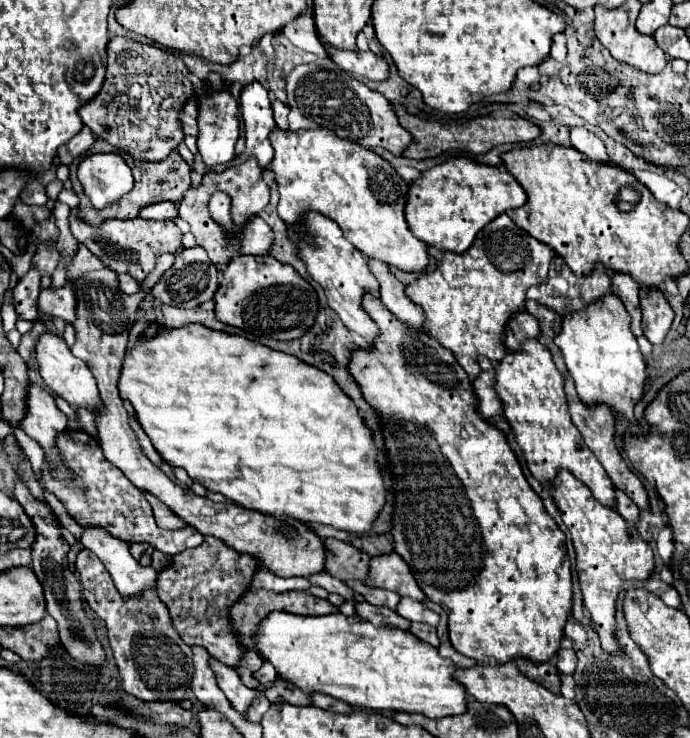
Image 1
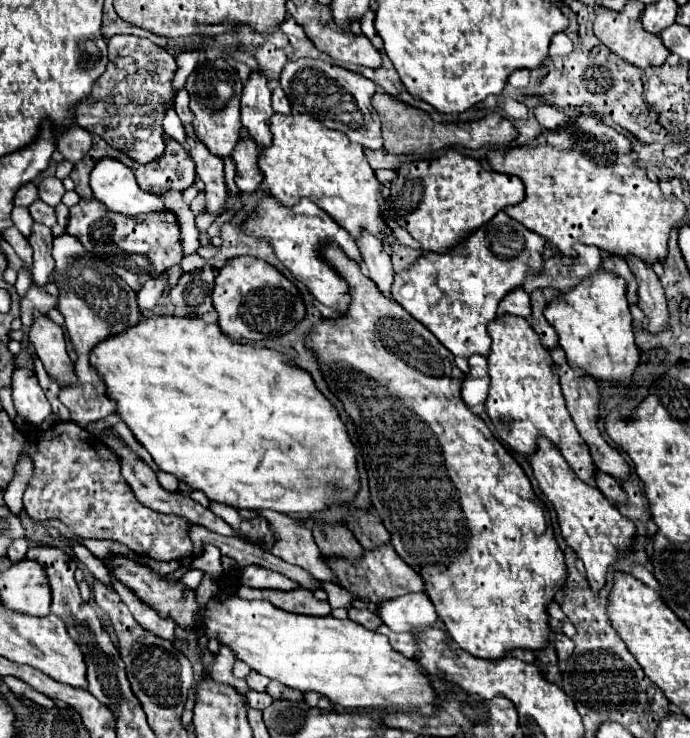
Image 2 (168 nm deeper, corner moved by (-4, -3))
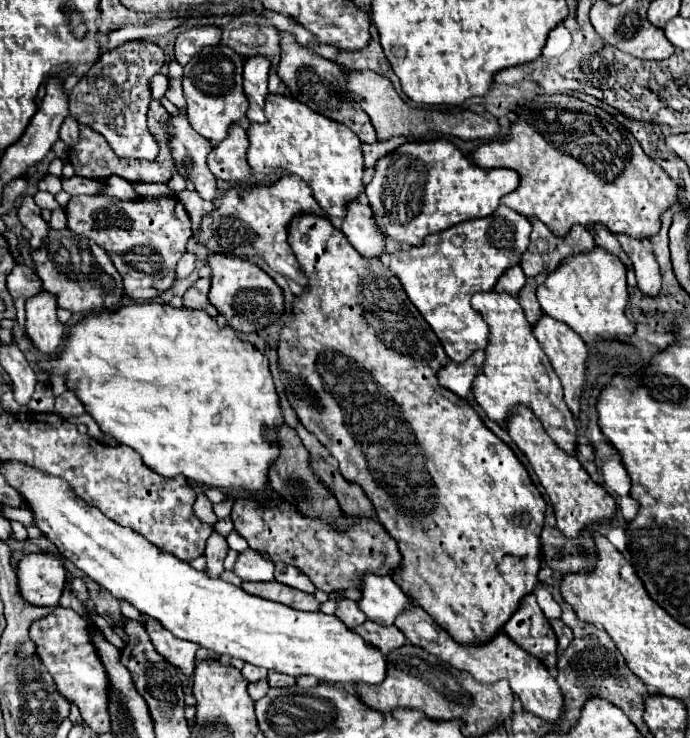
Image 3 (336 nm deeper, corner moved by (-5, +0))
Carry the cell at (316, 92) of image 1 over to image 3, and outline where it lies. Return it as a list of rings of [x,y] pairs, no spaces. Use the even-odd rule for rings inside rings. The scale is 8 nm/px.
[[[288,34],[280,36],[280,46],[282,46],[282,58],[280,58],[280,64],[278,64],[278,76],[288,86],[288,96],[290,98],[306,104],[308,108],[312,108],[318,114],[324,114],[330,120],[336,120],[336,122],[348,126],[366,144],[378,142],[376,130],[374,130],[368,114],[346,92],[346,76],[348,76],[346,68],[342,68],[340,64],[336,64],[332,60],[326,60],[326,58],[318,56],[310,48],[304,48],[304,46],[296,44],[296,40],[292,40],[292,36],[288,36]]]

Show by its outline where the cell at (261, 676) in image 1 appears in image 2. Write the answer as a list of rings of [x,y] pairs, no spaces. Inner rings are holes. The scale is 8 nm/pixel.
[[[251,671],[251,673],[245,677],[245,681],[247,681],[249,689],[253,689],[253,691],[265,691],[265,687],[267,687],[267,683],[269,683],[269,679],[267,679],[265,675],[257,673],[257,671]]]

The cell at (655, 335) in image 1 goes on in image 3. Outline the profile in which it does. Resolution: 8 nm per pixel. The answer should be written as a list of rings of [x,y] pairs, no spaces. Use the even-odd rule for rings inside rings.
[[[616,236],[620,246],[624,248],[624,252],[628,254],[634,272],[636,272],[636,280],[638,280],[638,288],[644,296],[656,298],[660,294],[660,272],[658,272],[658,264],[654,260],[654,254],[650,250],[650,246],[642,240],[632,240],[630,236]]]

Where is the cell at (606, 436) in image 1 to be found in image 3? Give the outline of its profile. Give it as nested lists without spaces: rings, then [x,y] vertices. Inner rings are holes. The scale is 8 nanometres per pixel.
[[[550,316],[540,318],[540,324],[534,326],[534,334],[536,334],[542,350],[550,358],[552,368],[556,370],[556,374],[562,380],[564,398],[566,398],[568,408],[572,410],[574,416],[578,416],[580,414],[580,396],[582,396],[582,390],[584,390],[584,376],[586,376],[586,360],[588,360],[586,344],[580,340],[580,336],[576,336],[576,332],[572,332],[572,328],[560,324],[558,320],[552,320]]]

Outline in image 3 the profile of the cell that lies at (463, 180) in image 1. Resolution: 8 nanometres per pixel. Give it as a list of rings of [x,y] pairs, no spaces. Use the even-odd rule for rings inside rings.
[[[448,140],[408,142],[408,144],[402,144],[398,150],[394,150],[392,154],[388,154],[388,156],[384,156],[376,162],[376,174],[374,174],[372,182],[366,184],[366,196],[370,200],[370,208],[374,212],[376,224],[386,236],[392,236],[394,240],[410,244],[410,246],[418,246],[420,242],[424,242],[424,238],[428,234],[446,230],[446,228],[450,228],[458,222],[464,222],[464,220],[490,216],[498,208],[500,198],[514,192],[518,184],[520,184],[518,172],[508,170],[508,168],[484,170],[484,168],[476,166],[474,162],[470,162]]]

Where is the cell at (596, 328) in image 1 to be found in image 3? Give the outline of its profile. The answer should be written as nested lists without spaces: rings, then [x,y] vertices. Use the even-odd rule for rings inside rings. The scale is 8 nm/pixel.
[[[602,248],[562,262],[560,270],[552,272],[546,282],[540,284],[538,302],[544,314],[568,324],[588,348],[594,348],[598,340],[624,340],[636,332],[636,326],[624,314],[628,304],[626,266],[616,260],[616,256],[602,252]]]

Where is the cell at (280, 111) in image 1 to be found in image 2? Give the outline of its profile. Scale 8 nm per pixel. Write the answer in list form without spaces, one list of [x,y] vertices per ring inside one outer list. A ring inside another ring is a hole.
[[[275,87],[273,89],[273,109],[275,113],[281,113],[281,115],[289,115],[289,101],[287,101],[287,95],[283,93],[281,87]]]

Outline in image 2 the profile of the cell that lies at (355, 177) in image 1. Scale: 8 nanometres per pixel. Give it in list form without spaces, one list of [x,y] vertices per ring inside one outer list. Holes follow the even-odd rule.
[[[279,115],[269,121],[273,143],[263,147],[257,159],[259,171],[267,181],[269,193],[291,207],[301,197],[309,197],[317,207],[327,211],[353,239],[361,235],[361,229],[371,231],[379,239],[385,239],[381,219],[387,221],[383,211],[381,183],[375,179],[369,167],[363,147],[351,143],[341,131],[323,127],[319,121],[307,115]]]

